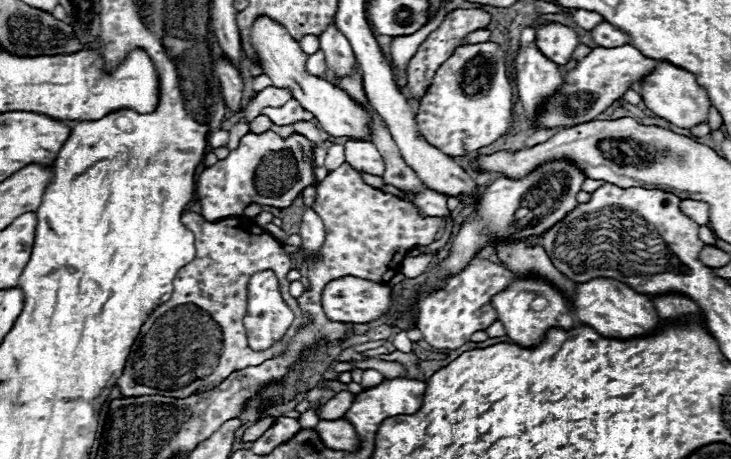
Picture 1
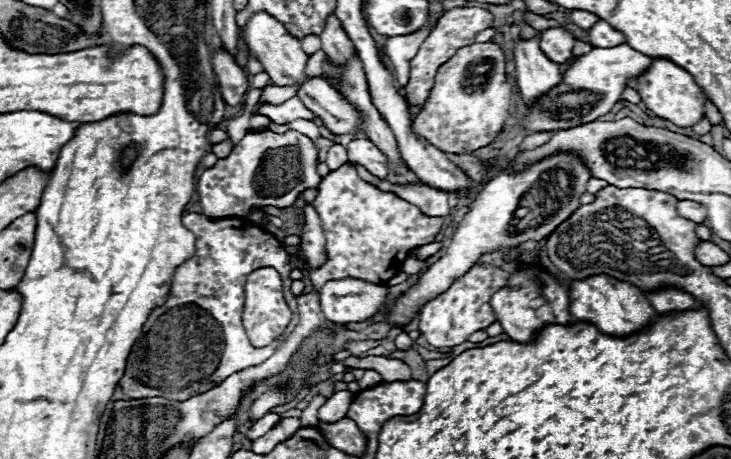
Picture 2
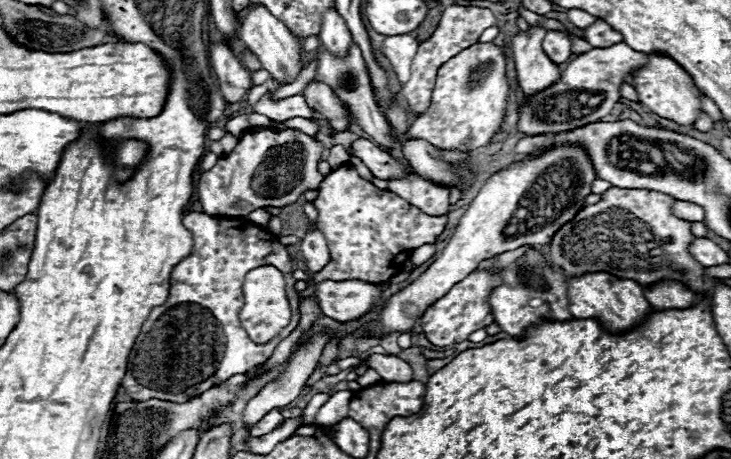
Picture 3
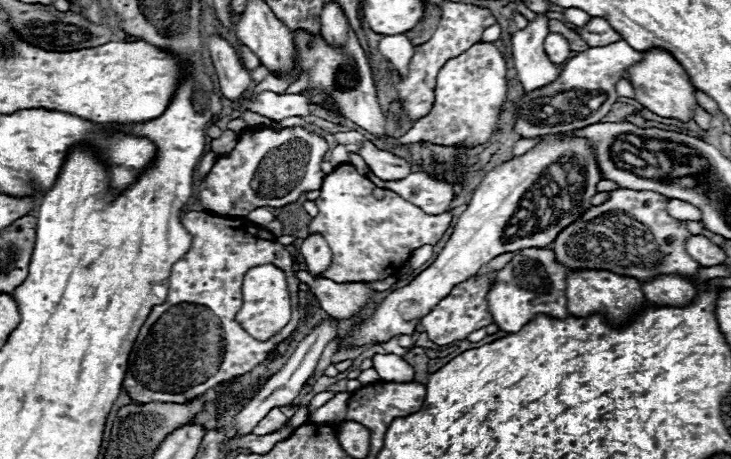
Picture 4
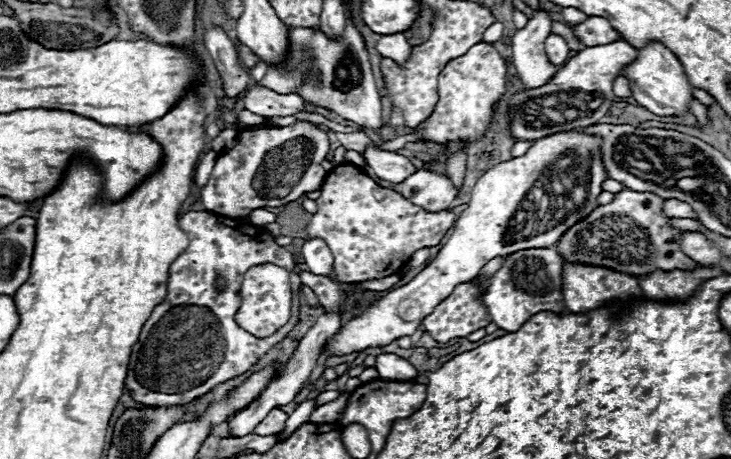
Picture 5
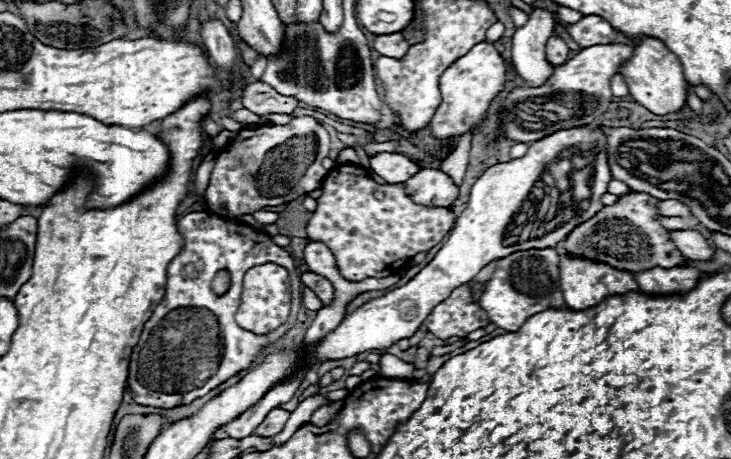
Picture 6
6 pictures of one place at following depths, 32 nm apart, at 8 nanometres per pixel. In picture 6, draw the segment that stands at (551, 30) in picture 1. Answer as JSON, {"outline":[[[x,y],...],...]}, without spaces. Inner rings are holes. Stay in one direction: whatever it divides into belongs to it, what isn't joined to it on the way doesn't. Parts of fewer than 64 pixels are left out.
{"outline":[[[552,36],[552,38],[546,42],[546,60],[548,60],[552,66],[558,66],[558,64],[564,64],[568,58],[570,58],[570,48],[568,48],[568,44],[566,44],[562,38]]]}

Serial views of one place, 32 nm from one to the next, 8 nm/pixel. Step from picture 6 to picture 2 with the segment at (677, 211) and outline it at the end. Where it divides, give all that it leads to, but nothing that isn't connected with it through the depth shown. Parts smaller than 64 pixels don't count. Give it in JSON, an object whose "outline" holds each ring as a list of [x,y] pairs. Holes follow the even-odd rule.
{"outline":[[[680,200],[676,204],[676,210],[682,218],[688,218],[688,220],[694,220],[698,224],[702,224],[706,220],[706,208],[698,202],[690,202],[690,200]]]}

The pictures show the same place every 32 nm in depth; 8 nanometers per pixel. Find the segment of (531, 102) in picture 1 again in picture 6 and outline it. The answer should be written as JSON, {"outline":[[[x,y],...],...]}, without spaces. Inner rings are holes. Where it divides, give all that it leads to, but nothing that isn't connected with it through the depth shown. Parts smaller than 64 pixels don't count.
{"outline":[[[534,8],[528,22],[516,28],[512,36],[512,62],[528,86],[542,86],[554,66],[546,60],[546,42],[554,34],[554,14],[546,8]]]}

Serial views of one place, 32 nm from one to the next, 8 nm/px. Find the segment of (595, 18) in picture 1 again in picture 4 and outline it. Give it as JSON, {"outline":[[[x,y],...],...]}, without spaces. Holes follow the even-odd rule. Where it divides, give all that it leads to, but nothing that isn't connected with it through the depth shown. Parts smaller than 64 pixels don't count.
{"outline":[[[566,8],[564,10],[564,18],[566,18],[566,22],[570,22],[574,26],[584,26],[590,20],[590,16],[586,12],[578,10],[578,8]]]}

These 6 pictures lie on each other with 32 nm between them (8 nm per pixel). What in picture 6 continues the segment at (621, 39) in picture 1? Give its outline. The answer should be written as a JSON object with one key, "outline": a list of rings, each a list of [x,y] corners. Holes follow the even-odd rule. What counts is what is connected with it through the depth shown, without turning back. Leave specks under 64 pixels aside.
{"outline":[[[584,16],[578,24],[566,24],[566,30],[580,48],[590,48],[596,44],[612,44],[618,34],[600,16]]]}

